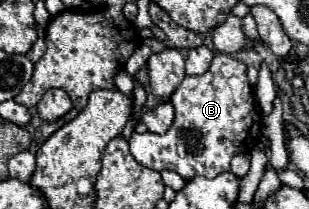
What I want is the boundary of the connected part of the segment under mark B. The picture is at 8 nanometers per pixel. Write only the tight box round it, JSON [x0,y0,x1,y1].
[130,53,262,181]

